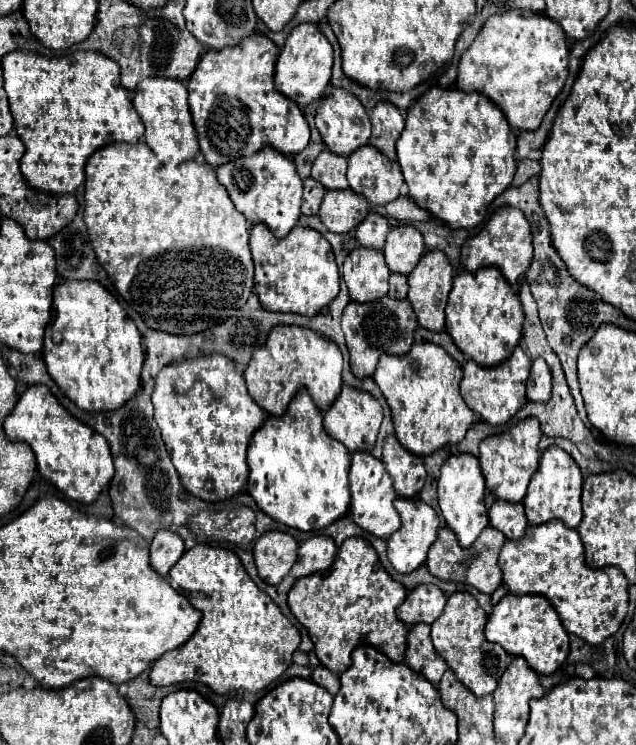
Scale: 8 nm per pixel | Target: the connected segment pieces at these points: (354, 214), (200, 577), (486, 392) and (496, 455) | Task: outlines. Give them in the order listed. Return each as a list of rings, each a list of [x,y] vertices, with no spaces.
[[[351,189],[327,191],[319,207],[319,217],[323,225],[333,233],[349,233],[367,217],[367,213],[367,199]]]
[[[195,545],[177,561],[169,573],[169,583],[175,591],[183,591],[203,617],[197,631],[183,647],[165,653],[153,663],[149,673],[151,685],[167,687],[185,681],[199,681],[217,693],[237,689],[261,691],[291,665],[291,657],[301,643],[299,631],[271,597],[251,581],[233,551]]]
[[[517,345],[513,355],[497,365],[497,367],[481,367],[475,361],[467,361],[463,367],[463,379],[461,379],[461,397],[465,399],[467,407],[473,409],[485,423],[491,425],[503,425],[507,423],[527,401],[525,397],[525,385],[531,371],[531,357]]]
[[[527,417],[519,421],[517,425],[513,425],[511,429],[499,435],[485,437],[479,443],[479,463],[481,463],[481,471],[483,471],[487,489],[491,493],[495,493],[503,501],[511,501],[511,503],[523,501],[529,479],[539,467],[539,457],[541,457],[541,451],[537,447],[539,439],[541,439],[541,429],[539,429],[537,419]]]

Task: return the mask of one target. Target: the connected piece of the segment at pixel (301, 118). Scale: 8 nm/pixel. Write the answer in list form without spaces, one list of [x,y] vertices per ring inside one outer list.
[[[253,33],[235,47],[225,47],[221,51],[207,51],[201,57],[195,73],[189,79],[187,89],[189,89],[189,109],[199,135],[201,153],[205,155],[205,161],[211,167],[219,167],[221,163],[229,163],[233,159],[253,155],[261,147],[273,147],[283,155],[295,155],[297,151],[303,151],[307,147],[309,125],[305,121],[305,115],[301,113],[297,103],[281,95],[273,83],[277,55],[279,49],[269,37]]]

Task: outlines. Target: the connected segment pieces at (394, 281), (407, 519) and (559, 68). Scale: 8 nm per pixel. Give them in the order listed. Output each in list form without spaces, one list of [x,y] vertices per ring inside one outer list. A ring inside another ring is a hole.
[[[391,273],[391,279],[389,279],[389,297],[393,299],[405,299],[407,297],[407,277],[405,275],[397,275],[397,273]]]
[[[397,497],[395,499],[395,509],[401,517],[401,529],[395,531],[389,539],[389,561],[393,565],[393,569],[397,573],[411,573],[415,569],[419,569],[425,559],[427,559],[427,551],[433,545],[433,541],[437,539],[437,529],[439,529],[439,517],[433,511],[433,507],[429,507],[427,503],[423,503],[421,499],[405,499],[405,497]]]
[[[513,9],[485,21],[473,45],[461,55],[457,87],[467,93],[477,91],[491,99],[501,107],[515,131],[535,131],[563,89],[567,73],[569,47],[561,25],[543,13]]]

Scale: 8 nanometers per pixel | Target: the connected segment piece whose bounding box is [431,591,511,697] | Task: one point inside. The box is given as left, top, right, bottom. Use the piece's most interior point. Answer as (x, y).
(458, 635)

